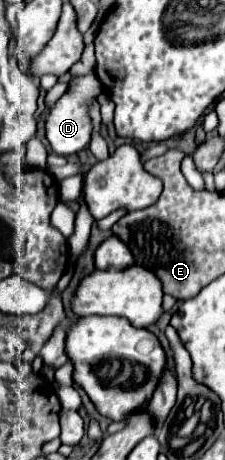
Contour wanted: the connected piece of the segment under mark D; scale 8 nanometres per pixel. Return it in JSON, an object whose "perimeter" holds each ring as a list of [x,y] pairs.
{"perimeter":[[[95,73],[71,78],[66,95],[62,95],[62,99],[54,103],[54,107],[46,117],[46,139],[54,153],[64,157],[74,155],[90,143],[92,121],[88,117],[89,106],[91,100],[97,98],[102,92],[103,86]]]}

